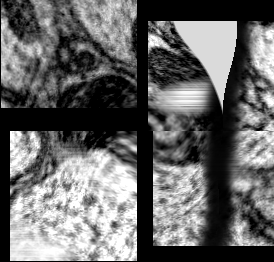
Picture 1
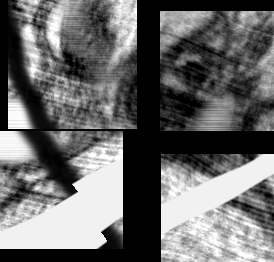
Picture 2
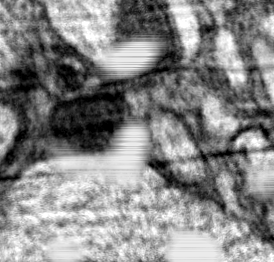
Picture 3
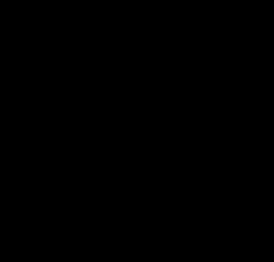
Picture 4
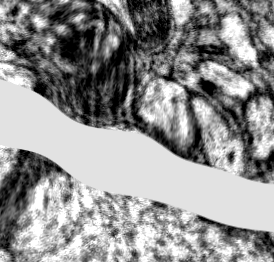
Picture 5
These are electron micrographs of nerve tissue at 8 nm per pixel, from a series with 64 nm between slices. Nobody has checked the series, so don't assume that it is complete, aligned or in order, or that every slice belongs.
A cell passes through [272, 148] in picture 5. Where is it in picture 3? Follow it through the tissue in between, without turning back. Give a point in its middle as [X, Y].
[261, 164]

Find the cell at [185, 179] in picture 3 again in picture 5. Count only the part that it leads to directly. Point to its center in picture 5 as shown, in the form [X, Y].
[163, 99]

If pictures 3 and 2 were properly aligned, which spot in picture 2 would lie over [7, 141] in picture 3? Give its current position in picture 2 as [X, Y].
[272, 182]

